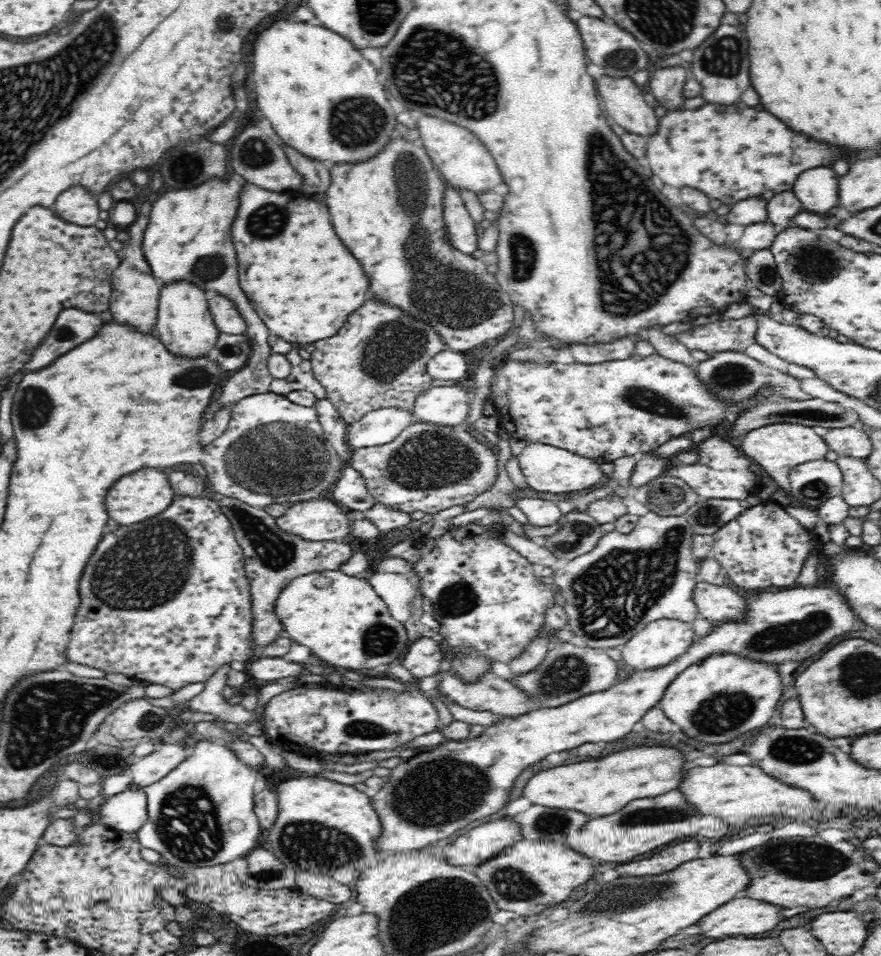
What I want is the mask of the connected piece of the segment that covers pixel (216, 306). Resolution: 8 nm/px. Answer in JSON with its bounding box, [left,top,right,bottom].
[208,295,247,336]

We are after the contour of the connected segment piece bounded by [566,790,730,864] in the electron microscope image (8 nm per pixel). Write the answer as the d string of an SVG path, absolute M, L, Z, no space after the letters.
M672 790L672 792L662 794L658 798L634 800L616 814L610 814L604 818L589 819L578 828L577 832L568 834L566 842L568 842L570 849L602 864L608 864L608 862L626 863L634 856L652 852L656 848L663 848L670 842L682 840L686 836L720 838L728 832L730 832L730 828L722 820L718 820L714 816L696 814L694 808L684 800L682 792Z

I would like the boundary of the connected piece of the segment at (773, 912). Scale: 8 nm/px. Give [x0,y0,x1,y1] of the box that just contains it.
[698,898,780,938]

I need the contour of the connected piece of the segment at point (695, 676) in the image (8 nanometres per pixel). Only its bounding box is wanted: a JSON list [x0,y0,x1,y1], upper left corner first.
[660,653,782,744]

